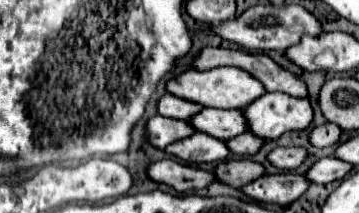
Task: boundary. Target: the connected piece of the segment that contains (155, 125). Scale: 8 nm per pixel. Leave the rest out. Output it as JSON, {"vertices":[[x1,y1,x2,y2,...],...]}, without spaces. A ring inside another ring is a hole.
{"vertices":[[154,115,146,125,148,141,158,149,164,149,166,145,186,139,194,133,196,133,196,129,192,127,190,121,170,119,170,117,162,117,162,115]]}

